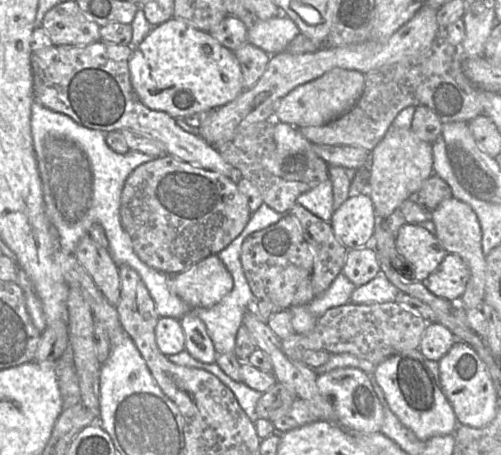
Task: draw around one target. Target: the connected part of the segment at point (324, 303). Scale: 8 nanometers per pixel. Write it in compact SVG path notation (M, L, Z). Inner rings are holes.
M341 272L325 292L315 296L307 308L313 316L320 317L331 308L350 303L355 289L356 286Z

